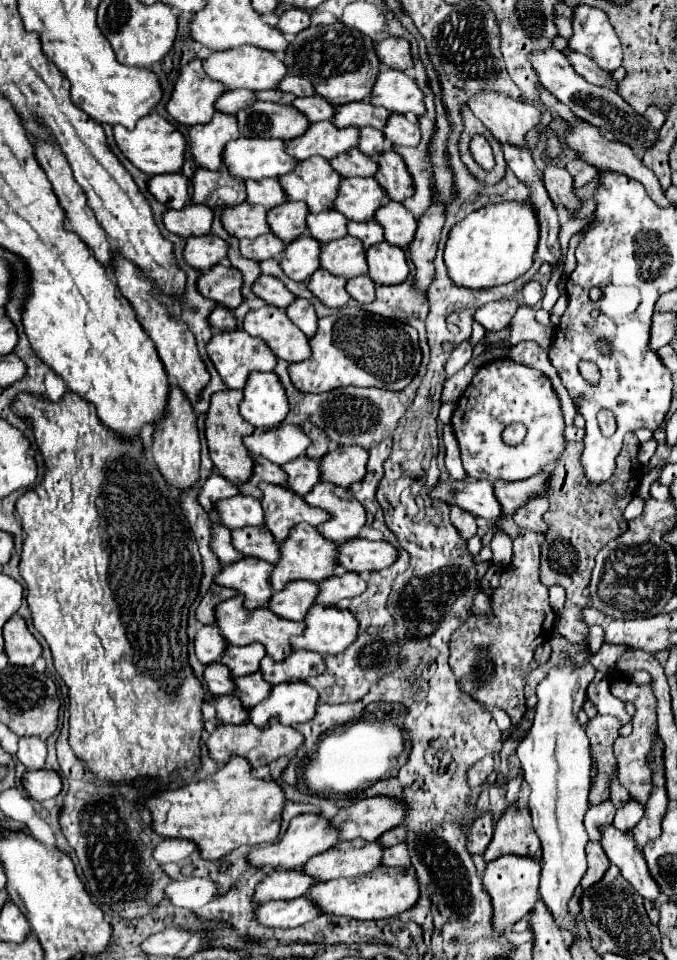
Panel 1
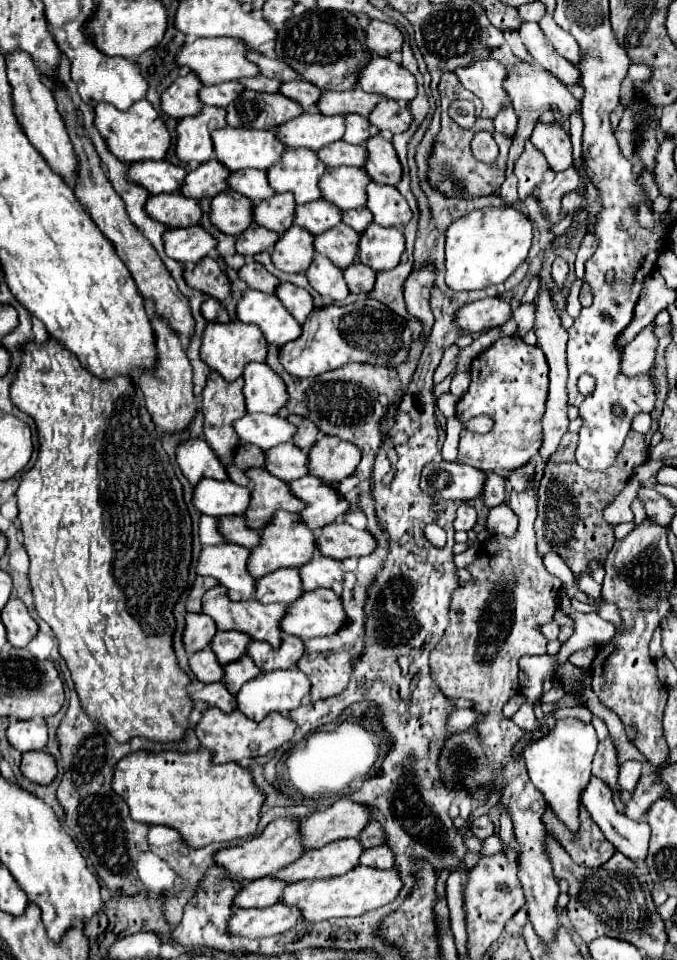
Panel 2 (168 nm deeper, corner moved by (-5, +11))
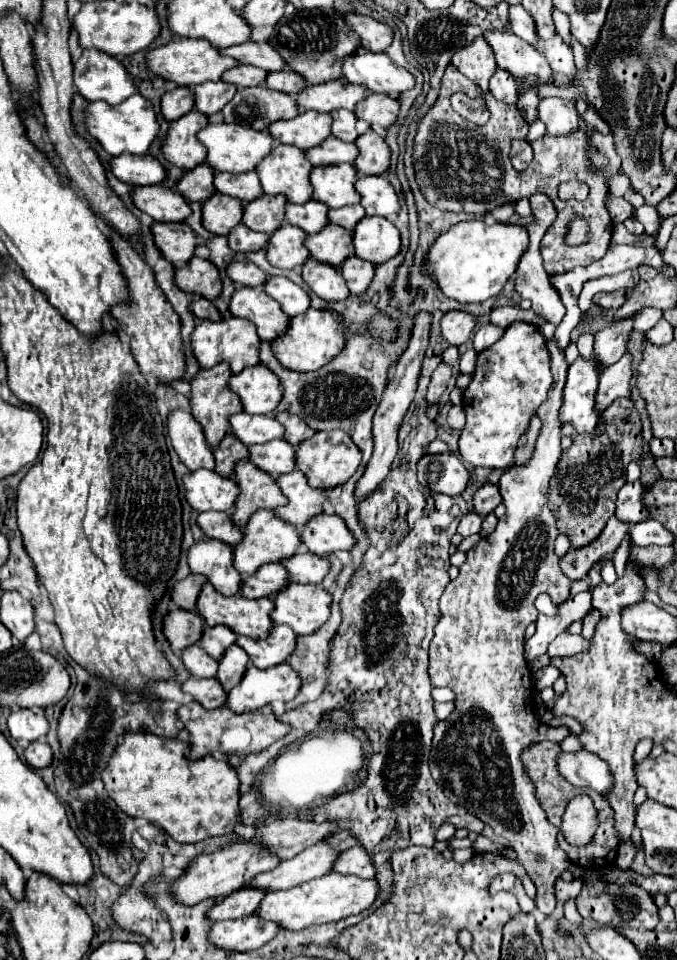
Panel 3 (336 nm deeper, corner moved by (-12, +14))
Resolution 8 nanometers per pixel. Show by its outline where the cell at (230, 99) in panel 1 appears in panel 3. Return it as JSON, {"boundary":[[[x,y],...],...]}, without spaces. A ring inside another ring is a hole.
{"boundary":[[[203,82],[195,86],[195,108],[203,114],[217,114],[235,96],[237,86],[229,82]]]}

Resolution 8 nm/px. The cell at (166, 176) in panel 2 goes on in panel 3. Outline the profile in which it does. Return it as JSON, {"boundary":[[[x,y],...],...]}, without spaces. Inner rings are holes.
{"boundary":[[[121,154],[119,158],[113,158],[113,172],[117,174],[119,180],[135,188],[161,184],[167,178],[165,166],[151,154],[145,154],[145,156]]]}

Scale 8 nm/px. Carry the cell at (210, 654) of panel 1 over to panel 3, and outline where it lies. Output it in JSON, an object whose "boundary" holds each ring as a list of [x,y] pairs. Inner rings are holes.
{"boundary":[[[177,606],[163,618],[163,634],[173,650],[185,650],[187,646],[197,644],[205,626],[205,618],[199,612],[187,612]]]}

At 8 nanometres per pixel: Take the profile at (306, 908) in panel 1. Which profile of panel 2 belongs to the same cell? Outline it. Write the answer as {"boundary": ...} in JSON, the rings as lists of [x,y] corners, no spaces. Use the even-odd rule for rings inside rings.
{"boundary":[[[276,903],[264,909],[236,909],[228,919],[228,933],[246,939],[262,939],[280,935],[300,921],[296,907]]]}

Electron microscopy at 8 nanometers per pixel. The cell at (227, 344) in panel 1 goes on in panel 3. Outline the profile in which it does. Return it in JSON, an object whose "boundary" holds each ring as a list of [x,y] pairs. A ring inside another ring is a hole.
{"boundary":[[[229,318],[221,322],[213,322],[213,320],[199,322],[195,332],[191,334],[191,346],[201,368],[211,368],[219,362],[227,362],[231,366],[231,372],[239,374],[243,368],[259,364],[261,340],[257,336],[255,326],[243,318]]]}

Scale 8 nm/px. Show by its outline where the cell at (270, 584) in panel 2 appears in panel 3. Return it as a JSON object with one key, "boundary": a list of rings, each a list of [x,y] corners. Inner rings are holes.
{"boundary":[[[271,564],[271,566],[263,566],[259,574],[245,578],[241,594],[243,596],[251,594],[247,598],[263,598],[263,596],[253,596],[253,594],[265,594],[265,598],[275,598],[275,594],[285,590],[289,584],[291,582],[289,582],[287,568],[283,564]]]}

